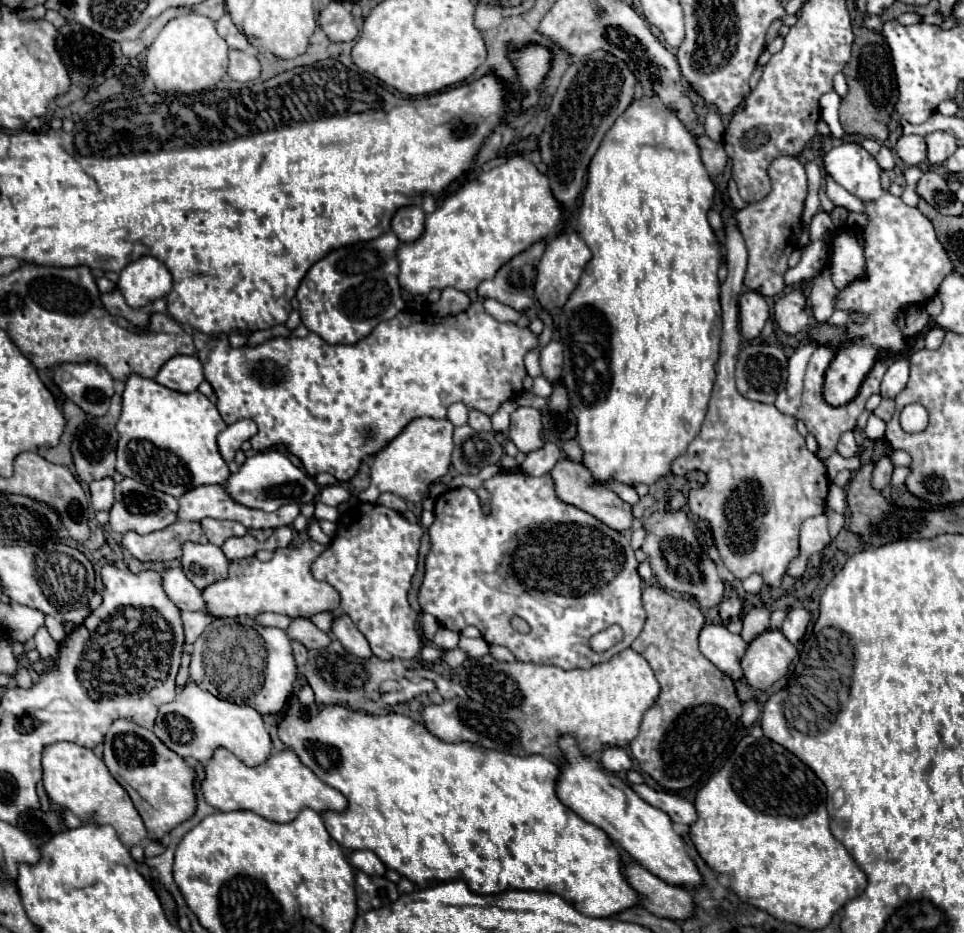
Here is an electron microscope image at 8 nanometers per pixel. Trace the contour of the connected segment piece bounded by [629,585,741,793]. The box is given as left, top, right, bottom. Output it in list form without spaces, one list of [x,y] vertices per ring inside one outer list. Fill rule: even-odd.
[[[653,585],[643,591],[643,607],[647,621],[631,649],[649,661],[661,683],[661,695],[645,713],[639,735],[629,747],[641,771],[651,775],[663,789],[675,793],[709,777],[715,759],[735,735],[741,701],[733,681],[699,651],[697,637],[705,625],[705,617],[693,601],[673,597]],[[701,705],[709,705],[711,709],[699,709]]]

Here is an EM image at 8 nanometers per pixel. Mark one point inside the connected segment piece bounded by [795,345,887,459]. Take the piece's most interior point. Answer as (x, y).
(826, 422)

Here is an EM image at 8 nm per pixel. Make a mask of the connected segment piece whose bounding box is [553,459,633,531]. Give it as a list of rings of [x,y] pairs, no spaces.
[[[561,459],[557,461],[557,465],[553,467],[553,481],[555,481],[555,491],[559,495],[561,501],[575,505],[587,513],[591,513],[593,517],[597,517],[599,521],[603,521],[607,527],[615,529],[615,531],[627,531],[633,525],[633,513],[631,513],[631,505],[625,503],[619,495],[615,495],[613,491],[609,491],[607,487],[597,487],[589,469],[573,463],[571,459]]]

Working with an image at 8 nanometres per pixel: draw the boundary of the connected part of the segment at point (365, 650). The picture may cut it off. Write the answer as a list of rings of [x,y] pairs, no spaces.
[[[347,615],[337,617],[337,621],[333,623],[333,635],[341,641],[345,651],[349,651],[351,655],[359,659],[369,659],[373,655],[365,635],[355,627],[355,623]]]

